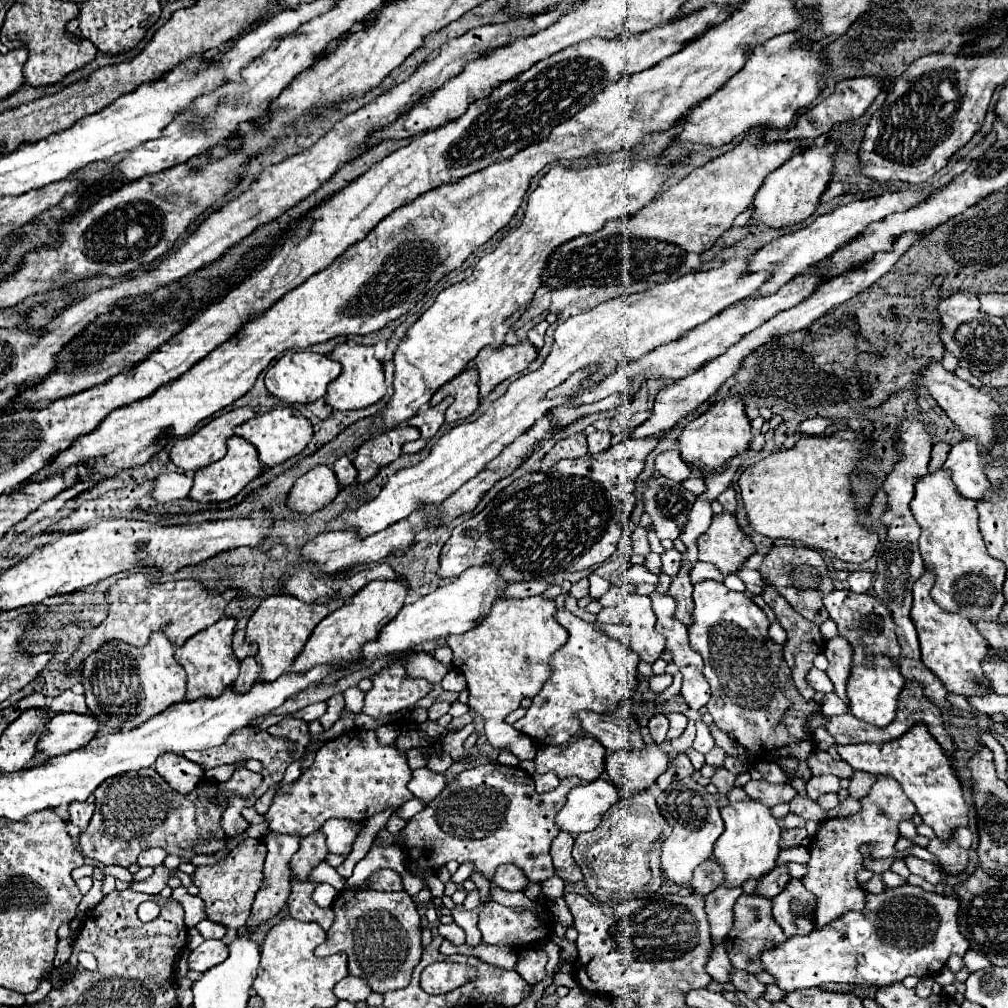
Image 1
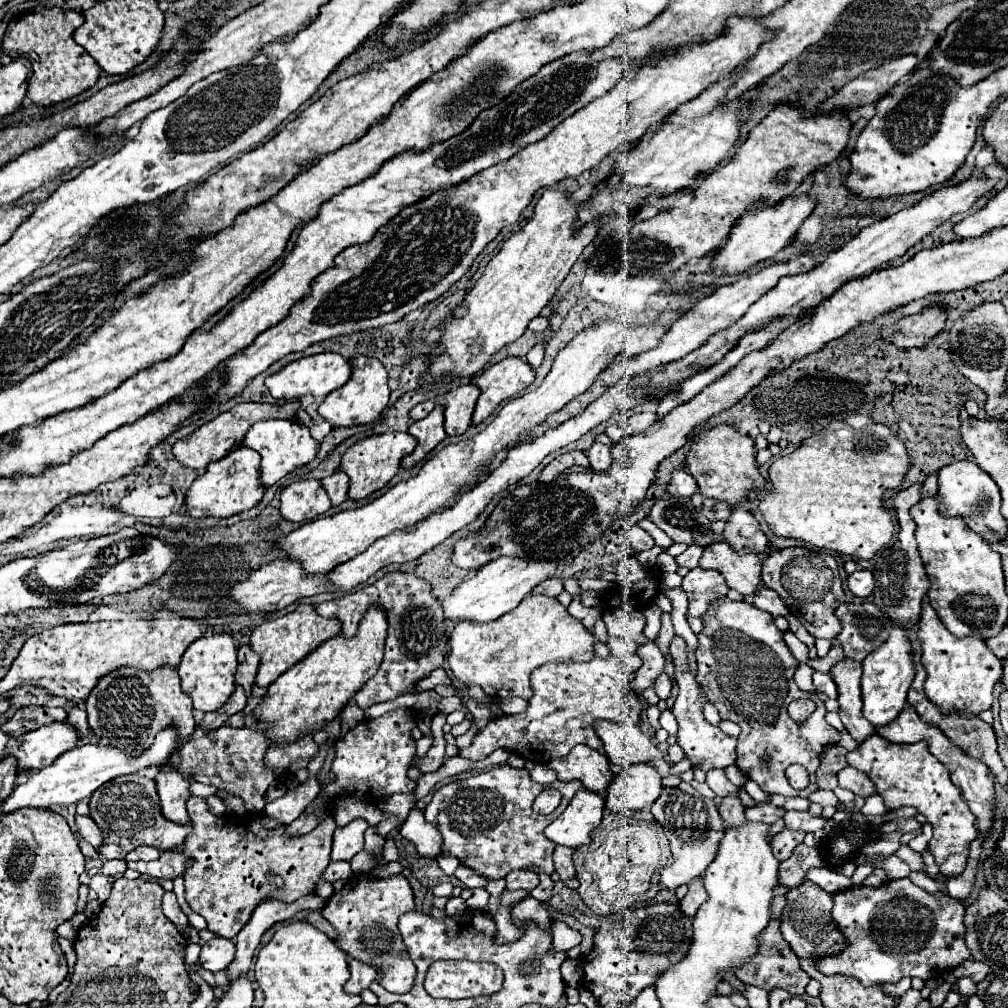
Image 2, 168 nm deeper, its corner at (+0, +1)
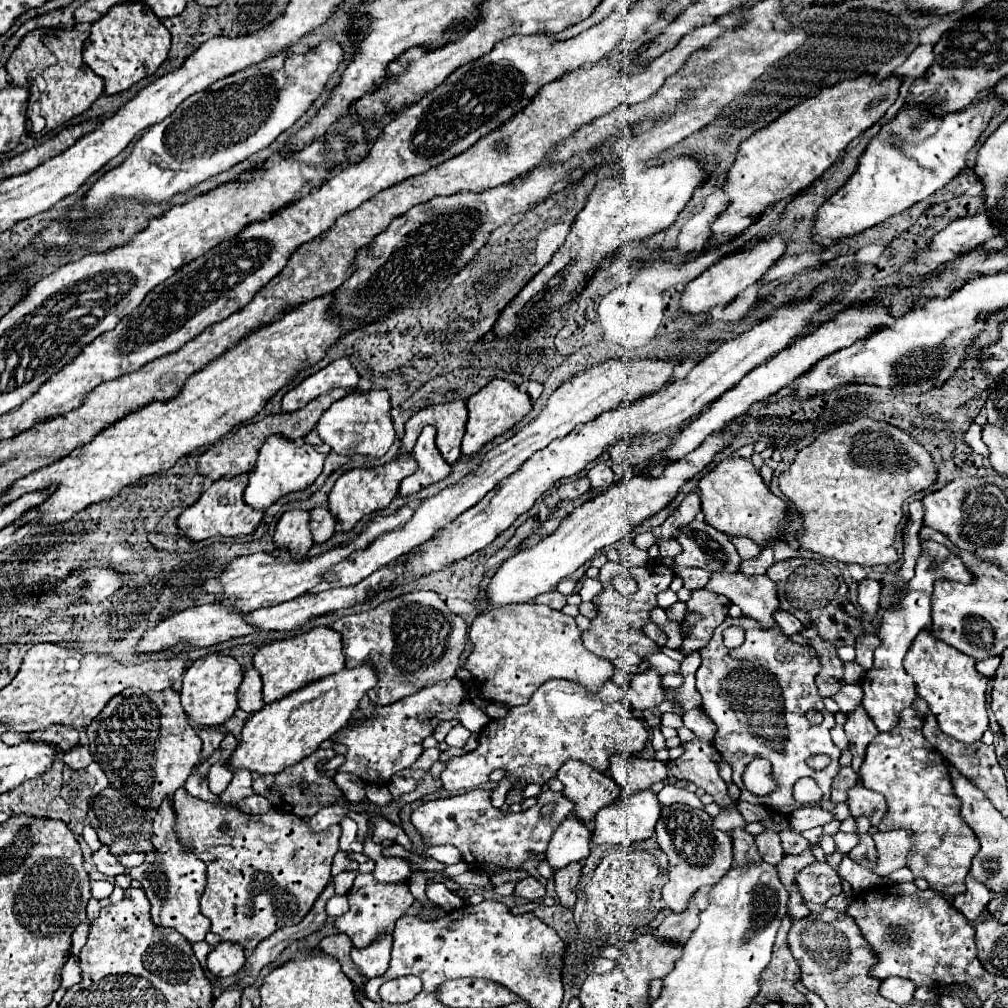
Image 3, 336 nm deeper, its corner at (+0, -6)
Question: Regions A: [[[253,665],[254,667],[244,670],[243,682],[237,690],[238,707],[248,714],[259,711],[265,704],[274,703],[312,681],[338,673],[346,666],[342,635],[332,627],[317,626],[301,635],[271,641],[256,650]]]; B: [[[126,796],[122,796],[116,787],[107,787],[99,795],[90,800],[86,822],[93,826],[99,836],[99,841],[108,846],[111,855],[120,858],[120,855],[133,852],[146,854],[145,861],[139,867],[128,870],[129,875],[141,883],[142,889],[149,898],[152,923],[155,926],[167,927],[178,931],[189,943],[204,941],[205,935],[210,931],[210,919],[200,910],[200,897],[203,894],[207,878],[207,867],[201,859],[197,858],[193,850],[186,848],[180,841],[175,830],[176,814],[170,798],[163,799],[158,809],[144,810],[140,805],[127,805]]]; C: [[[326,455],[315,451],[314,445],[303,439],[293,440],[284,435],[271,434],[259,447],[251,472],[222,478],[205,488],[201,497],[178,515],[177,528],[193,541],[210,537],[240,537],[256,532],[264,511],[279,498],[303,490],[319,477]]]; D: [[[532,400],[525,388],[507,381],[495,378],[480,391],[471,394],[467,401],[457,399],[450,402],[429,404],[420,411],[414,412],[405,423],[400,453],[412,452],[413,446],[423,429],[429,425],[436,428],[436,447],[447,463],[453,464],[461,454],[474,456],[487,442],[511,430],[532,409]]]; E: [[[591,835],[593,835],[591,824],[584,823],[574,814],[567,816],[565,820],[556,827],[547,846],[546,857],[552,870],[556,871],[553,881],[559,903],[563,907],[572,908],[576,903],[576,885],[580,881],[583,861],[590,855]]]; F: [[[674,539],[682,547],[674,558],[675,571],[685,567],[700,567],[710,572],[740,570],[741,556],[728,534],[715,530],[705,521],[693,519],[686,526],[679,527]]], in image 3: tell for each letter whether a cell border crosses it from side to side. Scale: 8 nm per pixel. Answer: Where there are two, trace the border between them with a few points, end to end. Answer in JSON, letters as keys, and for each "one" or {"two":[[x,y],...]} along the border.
{"A":{"two":[[254,665],[261,679],[261,698],[265,703]]},"B":{"two":[[153,811],[150,839],[152,850],[145,853]]},"C":{"two":[[248,473],[248,481],[243,491],[243,499],[250,506],[263,511]]},"D":{"two":[[466,401],[467,420],[460,443],[461,453]]},"E":{"two":[[582,863],[580,861],[571,861],[556,872]]},"F":"one"}

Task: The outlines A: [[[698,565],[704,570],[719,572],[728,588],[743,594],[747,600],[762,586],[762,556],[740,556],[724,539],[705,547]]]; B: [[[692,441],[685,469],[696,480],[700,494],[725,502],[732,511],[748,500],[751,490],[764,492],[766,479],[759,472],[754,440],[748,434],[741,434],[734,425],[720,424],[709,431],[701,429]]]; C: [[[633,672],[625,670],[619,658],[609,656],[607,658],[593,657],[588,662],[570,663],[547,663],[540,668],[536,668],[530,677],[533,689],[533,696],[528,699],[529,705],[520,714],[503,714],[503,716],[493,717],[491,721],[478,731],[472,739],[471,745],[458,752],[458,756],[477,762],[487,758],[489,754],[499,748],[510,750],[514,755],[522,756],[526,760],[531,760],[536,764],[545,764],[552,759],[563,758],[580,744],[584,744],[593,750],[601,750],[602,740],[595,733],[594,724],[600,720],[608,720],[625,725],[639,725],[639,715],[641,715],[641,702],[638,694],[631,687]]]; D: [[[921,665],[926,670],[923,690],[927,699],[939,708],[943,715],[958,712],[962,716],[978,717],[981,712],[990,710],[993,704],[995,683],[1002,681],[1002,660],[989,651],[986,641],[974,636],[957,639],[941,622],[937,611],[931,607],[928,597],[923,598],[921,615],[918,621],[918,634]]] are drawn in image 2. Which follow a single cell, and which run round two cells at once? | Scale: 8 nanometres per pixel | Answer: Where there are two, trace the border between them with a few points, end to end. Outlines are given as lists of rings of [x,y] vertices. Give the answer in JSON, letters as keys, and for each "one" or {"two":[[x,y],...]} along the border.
{"A":"one","B":"one","C":"one","D":"one"}

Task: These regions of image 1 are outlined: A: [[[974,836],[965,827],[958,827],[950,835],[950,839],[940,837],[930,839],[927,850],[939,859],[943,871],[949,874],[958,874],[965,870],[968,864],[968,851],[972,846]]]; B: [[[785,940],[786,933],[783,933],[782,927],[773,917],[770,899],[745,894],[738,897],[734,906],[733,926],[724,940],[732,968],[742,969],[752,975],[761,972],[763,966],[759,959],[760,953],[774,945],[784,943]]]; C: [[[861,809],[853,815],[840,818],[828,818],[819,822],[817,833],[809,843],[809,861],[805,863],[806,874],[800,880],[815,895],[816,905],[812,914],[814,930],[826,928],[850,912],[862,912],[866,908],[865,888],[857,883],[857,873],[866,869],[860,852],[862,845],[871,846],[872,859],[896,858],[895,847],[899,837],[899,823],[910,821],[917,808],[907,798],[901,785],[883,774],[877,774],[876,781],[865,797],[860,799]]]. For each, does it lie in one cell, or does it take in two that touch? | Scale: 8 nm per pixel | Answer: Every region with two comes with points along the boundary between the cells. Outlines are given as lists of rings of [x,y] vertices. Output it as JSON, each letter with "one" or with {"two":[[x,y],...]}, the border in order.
{"A":"one","B":"one","C":"one"}

